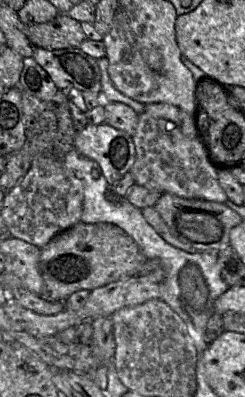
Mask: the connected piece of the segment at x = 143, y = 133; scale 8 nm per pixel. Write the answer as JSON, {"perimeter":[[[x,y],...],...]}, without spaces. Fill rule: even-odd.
{"perimeter":[[[143,112],[139,114],[132,139],[135,161],[130,173],[136,185],[185,199],[226,202],[227,196],[218,182],[218,172],[208,164],[202,146],[195,138],[185,137],[174,123]]]}

